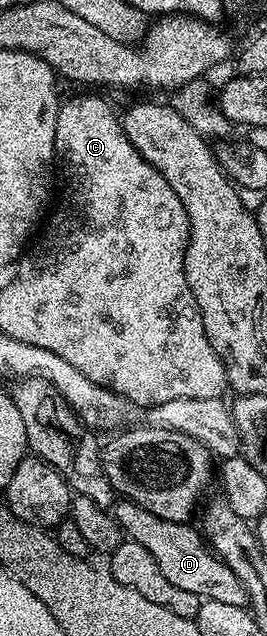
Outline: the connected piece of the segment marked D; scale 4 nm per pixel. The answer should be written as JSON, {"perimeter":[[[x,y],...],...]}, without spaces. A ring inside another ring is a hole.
{"perimeter":[[[125,497],[115,502],[112,514],[122,527],[122,534],[126,539],[136,540],[144,545],[144,549],[148,549],[148,553],[152,553],[152,557],[156,557],[156,565],[160,565],[164,577],[168,577],[172,585],[188,589],[188,593],[196,593],[203,601],[211,599],[227,605],[247,606],[246,590],[244,585],[240,585],[240,577],[236,577],[236,573],[232,573],[232,569],[224,565],[222,558],[215,555],[197,526],[156,517],[156,513]]]}

